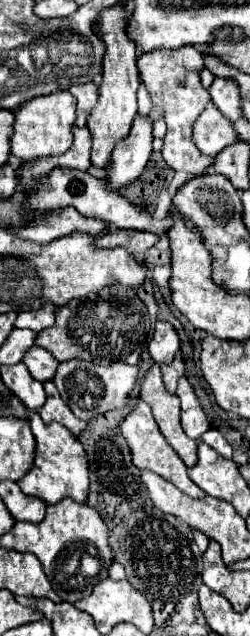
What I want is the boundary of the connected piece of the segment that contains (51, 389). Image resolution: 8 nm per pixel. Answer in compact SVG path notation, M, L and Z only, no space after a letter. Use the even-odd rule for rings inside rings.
M53 380L43 382L43 386L45 386L45 392L47 392L47 400L45 400L45 404L37 410L37 412L41 414L41 418L43 418L43 422L45 422L45 424L59 422L59 424L63 424L65 428L69 428L75 436L79 436L79 432L85 428L85 422L79 420L79 418L69 410L69 406L61 400L61 396L59 396Z

